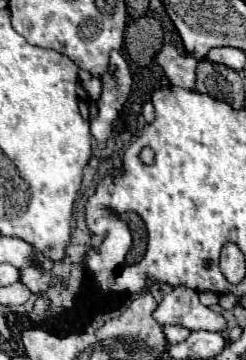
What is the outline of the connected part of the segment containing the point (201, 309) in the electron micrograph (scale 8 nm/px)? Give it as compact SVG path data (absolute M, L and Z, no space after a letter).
M177 286L165 294L157 304L157 310L153 310L153 318L157 318L157 322L163 326L175 324L189 330L221 332L225 328L225 318L213 308L203 306L197 292L187 286Z

